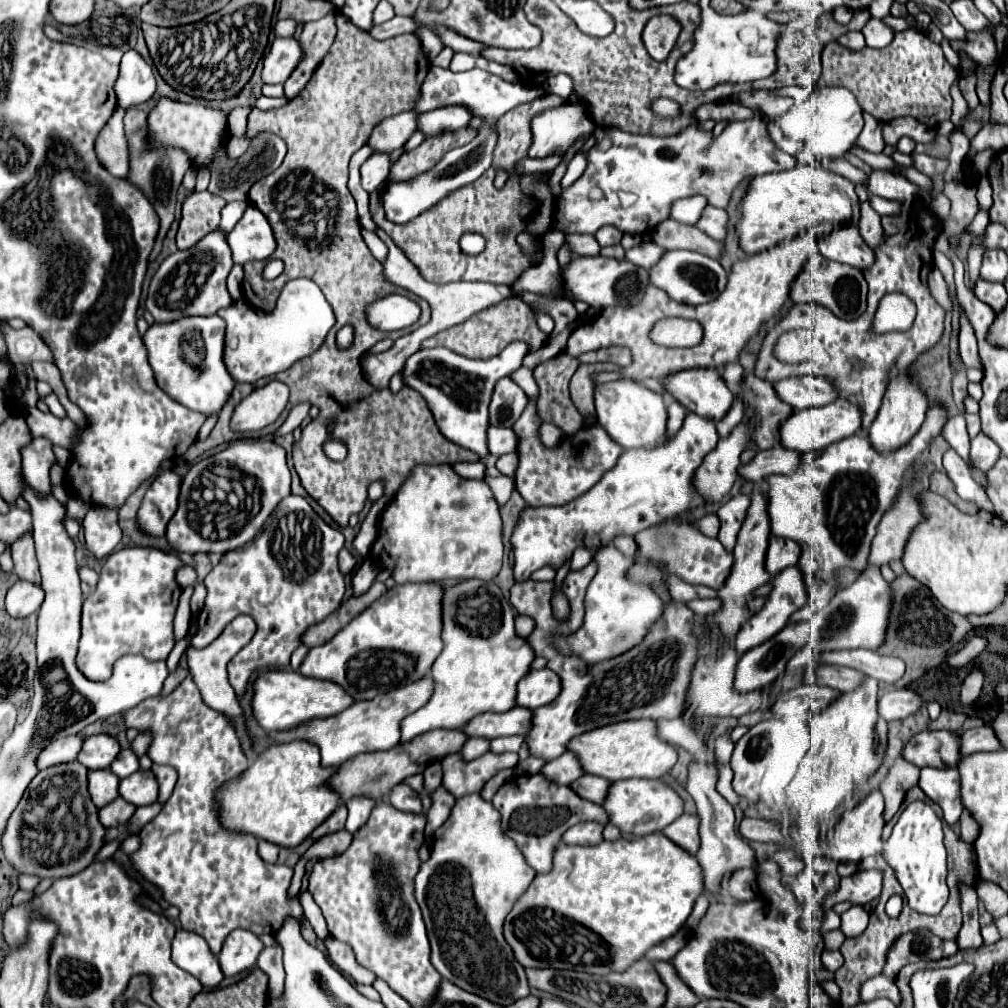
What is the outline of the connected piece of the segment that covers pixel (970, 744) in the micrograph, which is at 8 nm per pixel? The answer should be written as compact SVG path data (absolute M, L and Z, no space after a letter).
M989 725L959 731L961 755L971 755L977 751L997 751L997 749L1001 749L1001 745L999 745L999 739L995 737L995 733Z

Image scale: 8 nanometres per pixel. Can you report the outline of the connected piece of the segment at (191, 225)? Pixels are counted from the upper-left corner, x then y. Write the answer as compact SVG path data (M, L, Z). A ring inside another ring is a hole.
M193 191L183 203L183 217L176 234L179 249L193 247L199 239L219 227L219 215L225 201L209 191Z

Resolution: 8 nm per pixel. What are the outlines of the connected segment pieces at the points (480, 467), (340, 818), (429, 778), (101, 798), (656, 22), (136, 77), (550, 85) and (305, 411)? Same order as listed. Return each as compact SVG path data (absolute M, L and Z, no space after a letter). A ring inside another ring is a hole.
M481 461L477 463L453 463L453 471L459 473L463 479L483 479L485 465Z
M341 803L341 805L319 825L319 829L315 829L315 831L311 833L311 839L315 841L315 839L319 839L319 837L323 837L323 835L327 835L327 833L335 833L335 831L343 829L345 819L347 819L347 807Z
M431 763L431 765L423 771L423 777L425 777L425 791L427 791L427 793L435 791L435 789L441 785L441 777L443 777L441 765L439 765L439 763Z
M97 769L87 773L87 789L89 789L91 801L97 807L103 807L113 799L117 799L119 797L115 793L117 787L119 787L119 777L115 777L109 769Z
M653 17L643 29L643 43L647 53L655 61L667 59L667 53L673 49L679 31L681 27L673 17Z
M127 51L119 65L119 77L115 79L117 105L123 109L149 101L155 93L155 77L145 59L135 51Z
M555 75L555 77L549 77L543 85L543 89L547 93L553 93L565 101L569 101L571 93L573 93L573 83L571 83L571 77L567 75Z
M309 401L295 405L295 407L289 411L287 421L283 423L283 427L281 427L275 435L287 435L287 433L291 433L295 427L299 427L299 425L301 425L301 421L309 415L309 409L311 409L311 403L309 403Z

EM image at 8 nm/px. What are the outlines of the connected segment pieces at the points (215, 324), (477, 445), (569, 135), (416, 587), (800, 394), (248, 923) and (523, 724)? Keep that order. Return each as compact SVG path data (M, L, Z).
M219 315L183 317L163 325L155 323L145 333L145 345L149 349L149 363L155 373L155 381L171 399L205 413L207 417L221 411L235 381L223 363L225 321Z
M521 341L511 343L501 351L501 355L487 359L487 361L473 361L467 357L461 357L453 353L447 347L435 347L435 349L419 349L413 353L403 369L403 385L415 389L423 395L427 401L435 423L439 431L453 441L455 445L461 445L465 449L475 451L479 457L489 455L487 449L487 427L489 427L489 413L487 413L487 401L491 401L491 389L495 387L495 381L499 377L505 377L521 367L523 357L527 355L527 345Z
M573 103L541 111L535 115L535 123L531 125L533 143L527 155L531 159L565 155L579 137L589 133L587 117L587 109Z
M437 583L395 585L371 607L349 621L331 641L311 647L299 673L333 681L355 701L373 699L379 693L387 693L425 677L443 649L443 641L439 637L439 597L443 597L443 589Z
M789 377L781 379L775 385L777 397L791 405L793 409L807 409L807 407L823 407L837 399L835 387L829 385L823 377Z
M187 677L177 689L173 689L171 695L167 695L167 697L163 697L163 695L151 697L151 699L147 699L145 703L139 703L135 709L125 711L125 713L123 713L123 721L125 721L125 727L127 727L127 729L137 729L139 733L147 733L147 731L151 733L151 743L149 743L149 749L147 749L147 757L149 757L153 763L157 763L157 765L171 765L171 767L177 771L177 783L175 783L175 789L173 789L171 797L167 799L167 803L163 805L163 809L159 811L159 815L157 815L153 821L149 821L149 823L141 829L141 833L139 833L141 845L139 845L139 849L137 849L135 853L129 855L129 861L131 861L133 869L137 869L139 875L141 875L145 881L153 883L153 885L161 891L161 895L163 895L163 899L165 899L167 903L175 905L175 907L181 911L181 913L179 913L181 927L187 929L187 931L193 931L193 933L203 935L203 939L207 941L209 949L211 949L215 955L219 955L225 937L227 937L233 929L247 929L247 931L251 931L251 933L255 933L255 935L265 935L265 933L275 935L275 933L283 927L283 923L285 923L287 917L293 917L297 923L303 923L303 907L301 907L299 899L297 899L297 897L289 897L289 885L291 885L293 869L287 867L287 865L265 863L265 861L259 857L259 853L257 853L257 839L255 839L255 837L241 837L241 835L235 835L235 833L227 833L227 831L219 825L219 821L217 821L217 805L215 805L215 801L213 801L215 789L219 789L219 785L223 785L223 781L229 781L231 777L237 777L237 775L239 775L243 769L247 769L247 765L251 763L249 755L241 749L241 741L239 741L237 731L235 731L235 723L233 723L227 715L223 715L223 713L219 713L219 711L213 711L211 707L207 707L207 705L203 703L201 693L199 693L199 689L197 689L197 685L195 685L195 681L193 681L191 677Z
M513 707L507 713L481 713L473 717L467 725L463 725L463 733L467 737L483 737L495 739L505 735L527 735L531 727L531 711L523 707Z

